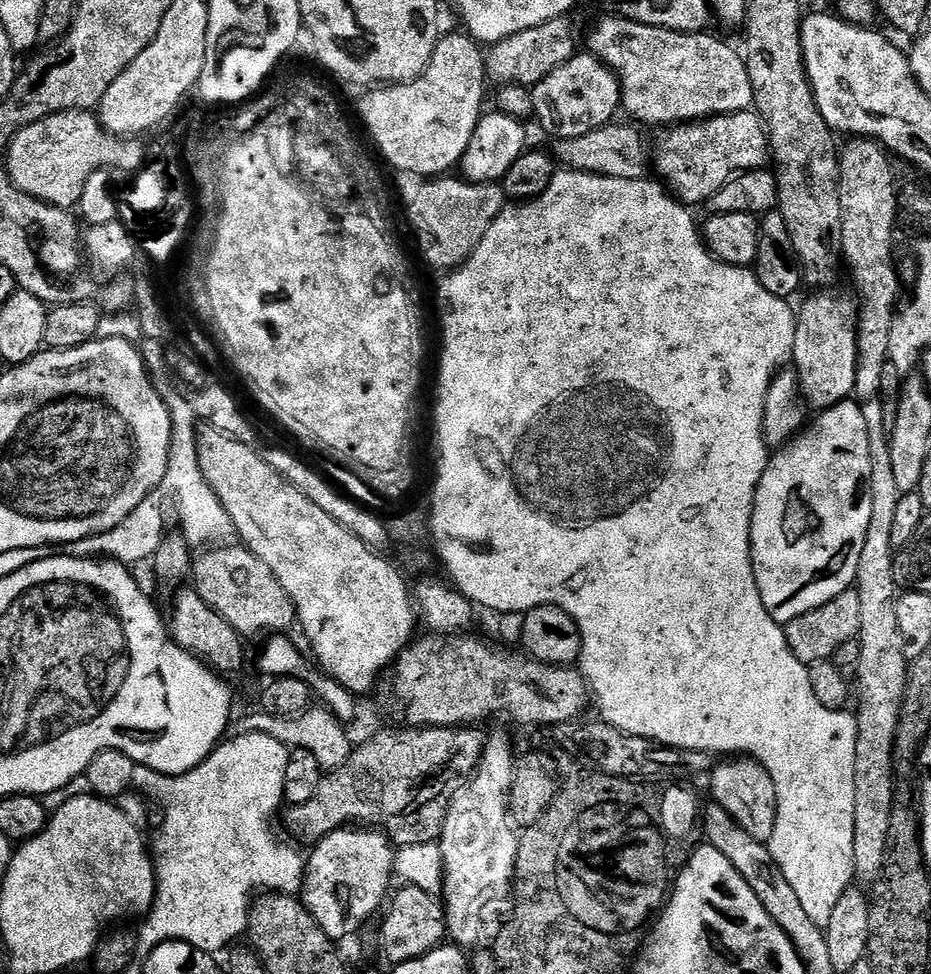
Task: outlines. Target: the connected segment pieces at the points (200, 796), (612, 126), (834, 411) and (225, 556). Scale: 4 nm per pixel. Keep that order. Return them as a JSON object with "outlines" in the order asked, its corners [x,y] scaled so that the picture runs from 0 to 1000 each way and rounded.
{"outlines":[[[[260,754],[233,764],[213,787],[194,797],[175,797],[156,784],[146,785],[142,809],[160,822],[176,825],[176,847],[168,858],[168,871],[165,867],[168,924],[154,946],[156,949],[148,953],[151,970],[194,965],[214,971],[218,977],[234,979],[265,958],[267,932],[276,918],[304,917],[317,921],[325,913],[324,875],[322,879],[317,866],[300,862],[292,851],[292,841],[301,825],[306,824],[305,800],[310,771],[310,765],[290,758],[290,754]]],[[[658,125],[642,133],[634,133],[634,138],[625,138],[625,142],[615,144],[597,144],[595,160],[607,174],[615,177],[637,177],[643,181],[655,183],[672,183],[673,185],[691,185],[698,177],[698,148],[691,144],[678,126]]],[[[912,409],[905,411],[904,414],[898,415],[895,419],[886,419],[880,424],[881,427],[876,432],[869,434],[854,450],[846,453],[837,461],[838,464],[828,469],[823,478],[823,483],[818,487],[818,495],[814,495],[814,503],[810,511],[810,528],[808,529],[808,580],[810,581],[810,593],[814,598],[814,610],[818,610],[818,622],[823,622],[823,630],[827,630],[827,634],[831,634],[831,639],[843,643],[850,642],[849,639],[858,639],[861,630],[870,630],[870,626],[879,626],[879,622],[887,622],[887,618],[892,618],[896,614],[900,614],[900,610],[904,610],[909,605],[916,603],[919,599],[919,590],[922,589],[922,573],[926,569],[926,561],[930,556],[930,544],[934,541],[934,515],[937,514],[937,504],[932,496],[934,495],[934,450],[930,446],[930,429],[926,429],[926,421],[918,410]]],[[[241,559],[227,562],[215,570],[207,576],[207,605],[212,607],[222,622],[245,638],[257,652],[266,655],[266,653],[275,653],[281,649],[288,649],[284,651],[303,651],[311,648],[309,646],[314,643],[317,644],[319,634],[315,616],[304,605],[302,598],[295,592],[290,581],[286,580],[286,577],[282,577],[266,563],[259,559]]]]}

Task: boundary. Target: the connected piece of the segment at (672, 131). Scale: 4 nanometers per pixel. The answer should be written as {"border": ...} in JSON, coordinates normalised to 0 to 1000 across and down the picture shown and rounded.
{"border":[[[811,113],[762,119],[759,123],[744,123],[741,127],[723,127],[710,136],[713,137],[706,142],[705,148],[702,144],[702,177],[715,190],[716,196],[736,211],[759,210],[760,204],[771,199],[771,195],[776,195],[782,185],[787,185],[796,177],[820,172],[827,164],[825,133],[820,120]]]}

